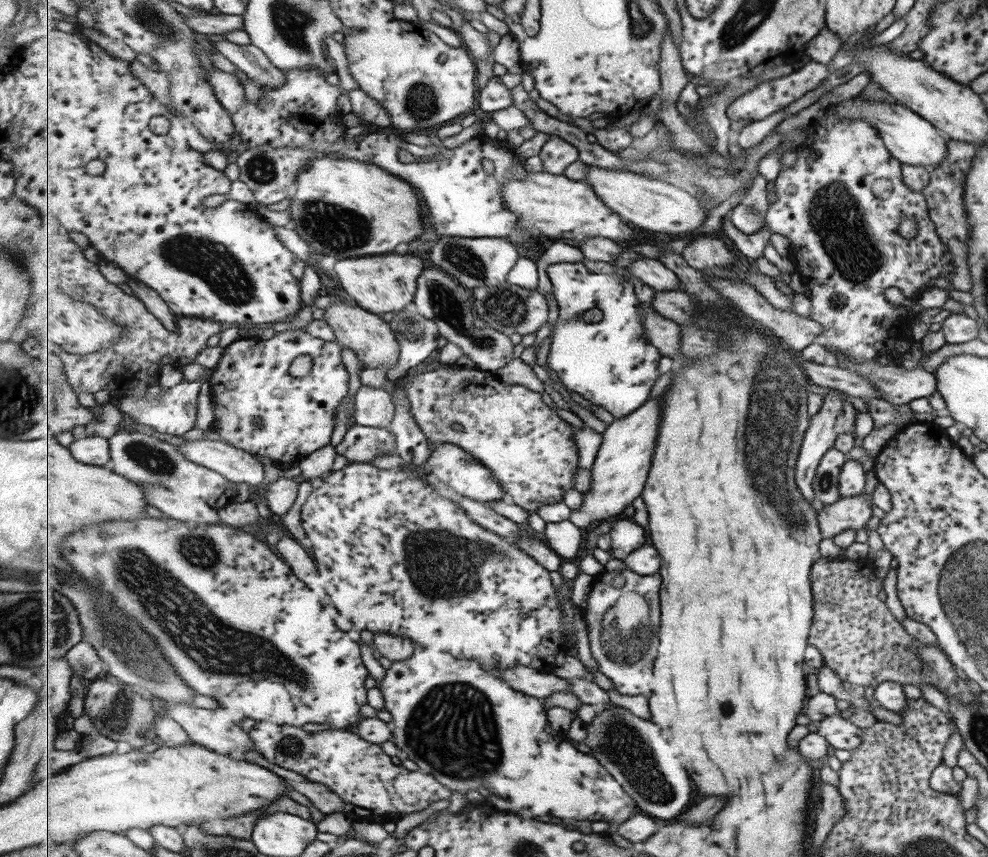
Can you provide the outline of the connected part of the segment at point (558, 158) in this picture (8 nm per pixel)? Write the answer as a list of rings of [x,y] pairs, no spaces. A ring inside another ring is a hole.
[[[557,134],[546,144],[542,158],[548,172],[564,175],[569,166],[580,160],[581,150]]]

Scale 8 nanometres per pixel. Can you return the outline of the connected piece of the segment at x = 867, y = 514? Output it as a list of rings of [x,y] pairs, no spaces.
[[[864,491],[856,496],[844,497],[818,510],[819,527],[822,536],[834,538],[843,530],[858,530],[866,527],[872,515],[872,496],[865,497]]]

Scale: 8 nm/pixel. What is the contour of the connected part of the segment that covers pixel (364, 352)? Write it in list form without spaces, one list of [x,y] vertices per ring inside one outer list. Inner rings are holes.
[[[338,302],[326,310],[324,318],[334,330],[337,338],[343,346],[355,350],[364,368],[384,368],[386,372],[394,370],[400,360],[400,341],[393,331],[391,324],[386,322],[381,315],[369,312],[357,304]]]

